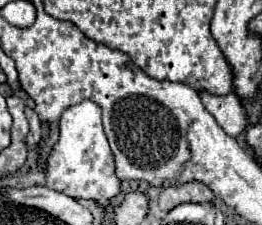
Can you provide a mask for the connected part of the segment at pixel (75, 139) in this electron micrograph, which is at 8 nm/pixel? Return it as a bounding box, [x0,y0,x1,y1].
[47,101,119,207]

